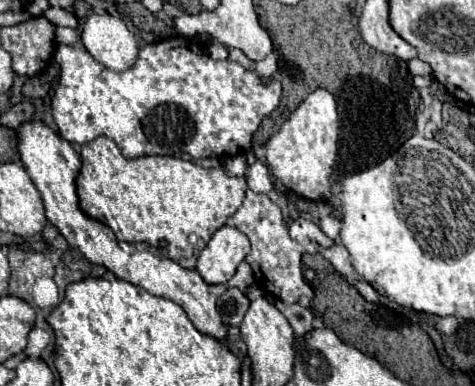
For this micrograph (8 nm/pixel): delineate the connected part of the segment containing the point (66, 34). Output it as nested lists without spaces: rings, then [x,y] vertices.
[[[57,27],[55,29],[55,41],[63,43],[63,45],[73,45],[79,39],[79,33],[75,29],[69,27]]]

